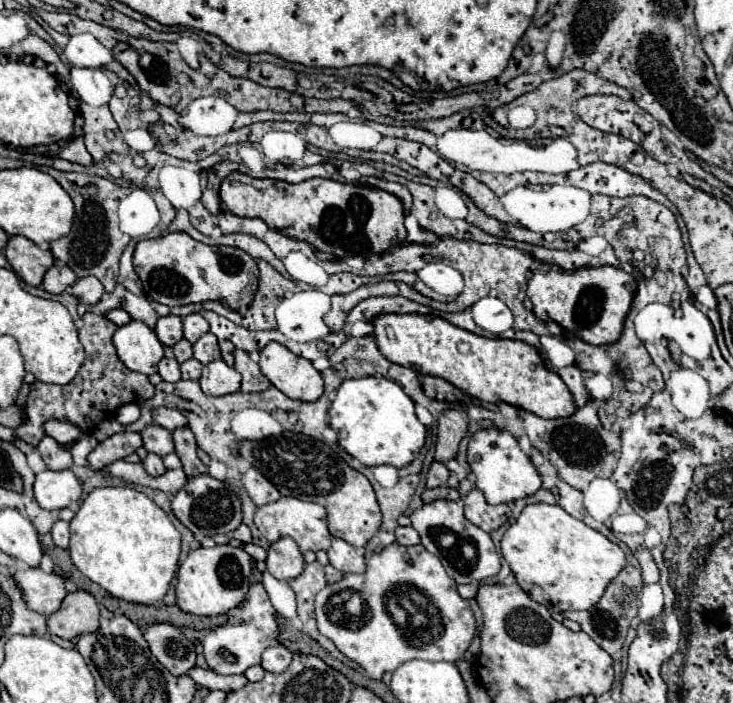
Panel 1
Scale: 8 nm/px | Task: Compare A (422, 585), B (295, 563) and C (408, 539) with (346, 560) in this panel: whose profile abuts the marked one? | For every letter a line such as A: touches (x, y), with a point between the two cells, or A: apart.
A: touches (357, 572)
B: apart
C: apart

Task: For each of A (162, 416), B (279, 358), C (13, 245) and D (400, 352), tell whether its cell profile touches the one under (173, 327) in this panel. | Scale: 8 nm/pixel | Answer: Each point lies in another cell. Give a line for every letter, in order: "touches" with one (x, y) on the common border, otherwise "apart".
A: apart
B: apart
C: apart
D: apart

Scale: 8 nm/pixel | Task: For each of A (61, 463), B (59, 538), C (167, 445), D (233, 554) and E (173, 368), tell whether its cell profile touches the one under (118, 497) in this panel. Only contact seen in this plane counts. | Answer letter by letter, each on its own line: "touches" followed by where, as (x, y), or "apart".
A: apart
B: touches (69, 535)
C: apart
D: touches (177, 568)
E: apart

